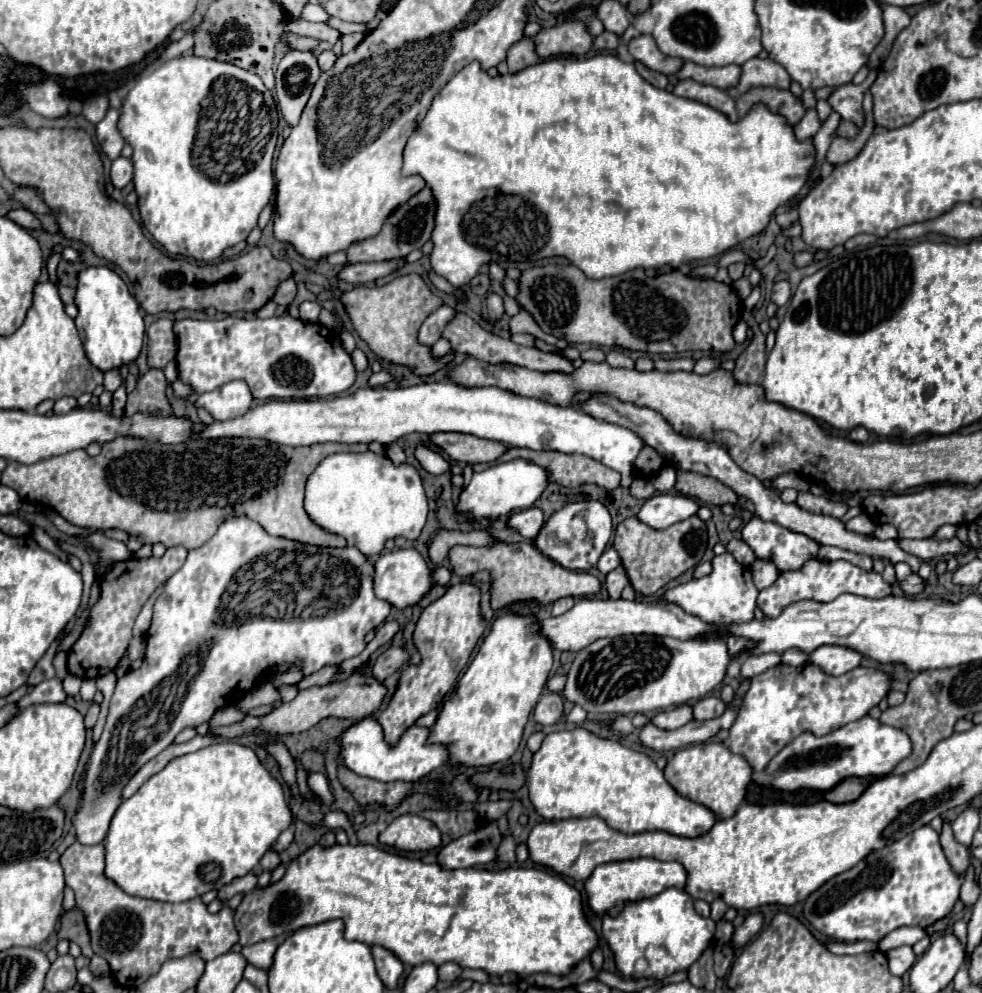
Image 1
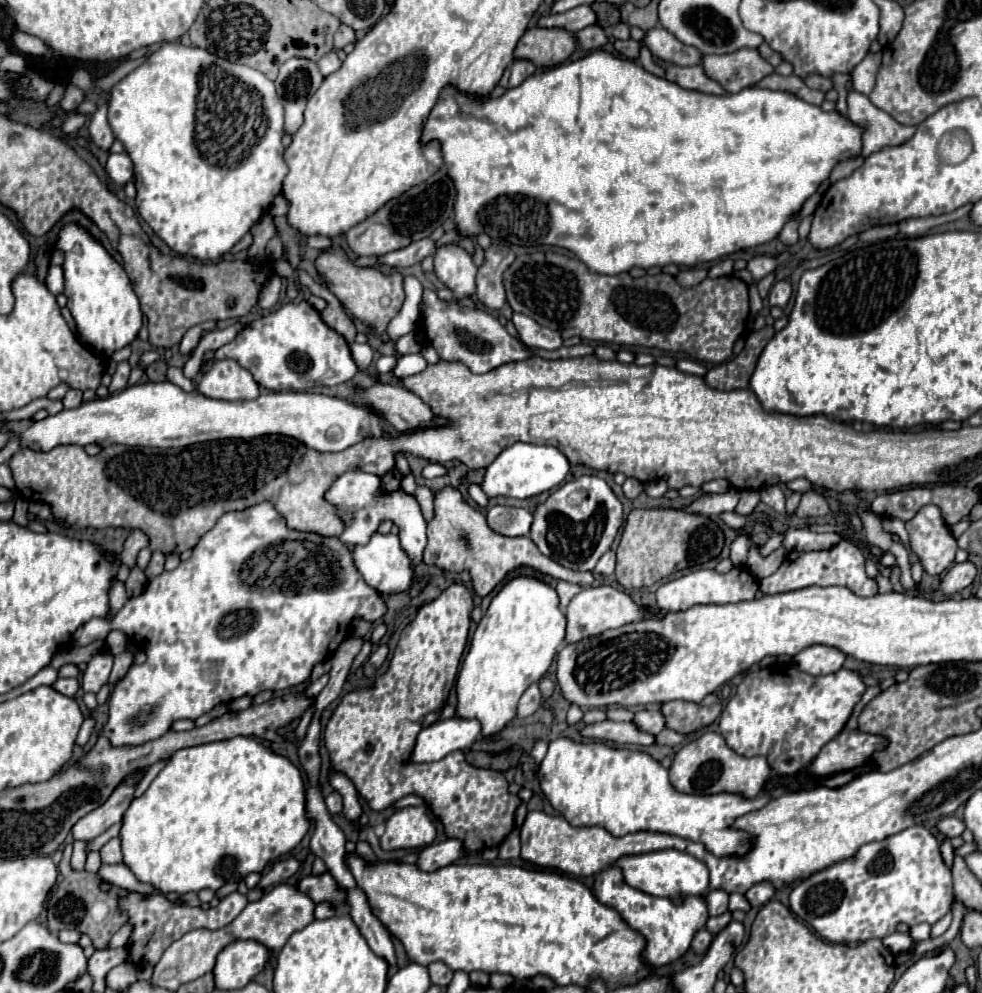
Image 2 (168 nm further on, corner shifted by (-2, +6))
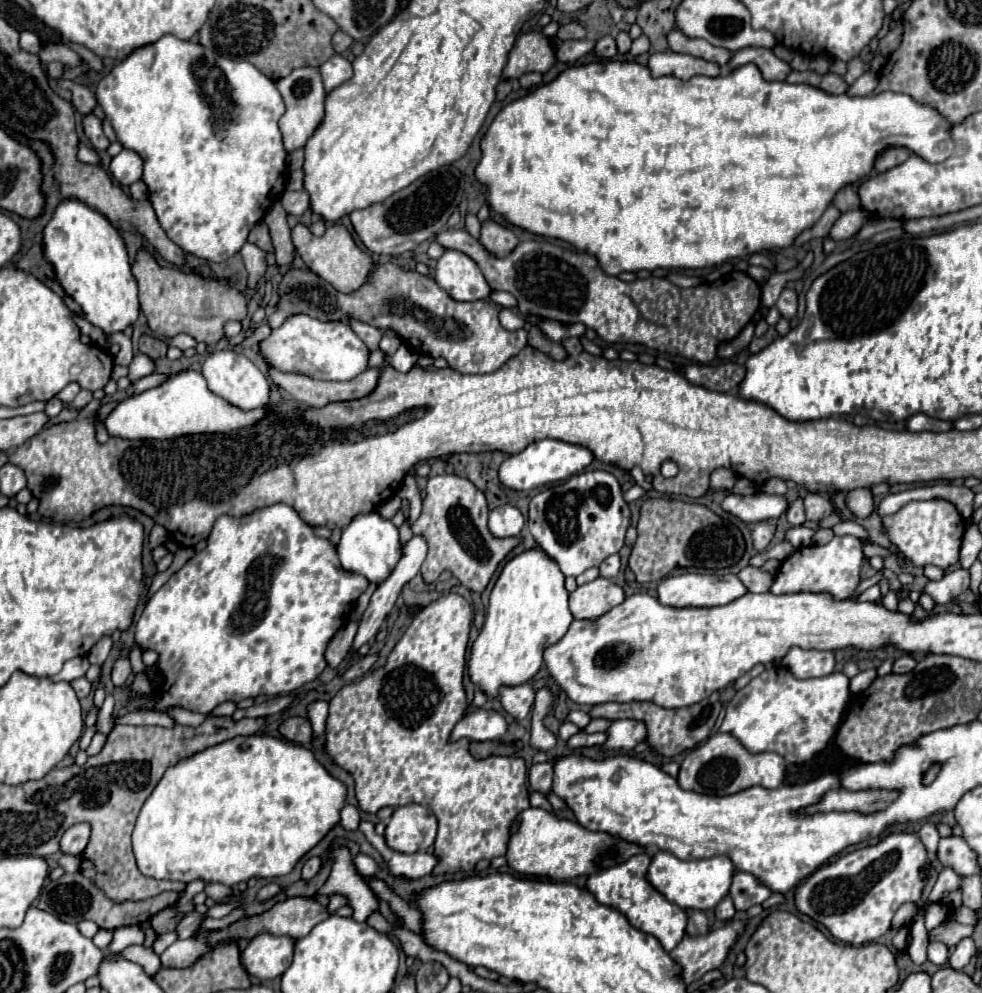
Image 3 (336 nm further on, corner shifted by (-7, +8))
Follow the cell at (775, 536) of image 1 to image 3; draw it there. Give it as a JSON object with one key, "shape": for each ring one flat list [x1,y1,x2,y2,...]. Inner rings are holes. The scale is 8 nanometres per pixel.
{"shape":[[763,523,753,525,753,543,755,543,757,551,763,551,771,539,773,539,773,533,767,525,763,525]]}

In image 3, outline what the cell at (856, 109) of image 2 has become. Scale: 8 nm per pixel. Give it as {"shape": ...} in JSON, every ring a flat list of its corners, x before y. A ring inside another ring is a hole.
{"shape":[[901,147,889,149,889,151,885,151,885,153,877,159,877,163,875,163,875,171,877,171,877,173,885,173,885,171,889,171,889,169,901,165,903,161,907,161,907,157,909,157,907,149,901,149]]}

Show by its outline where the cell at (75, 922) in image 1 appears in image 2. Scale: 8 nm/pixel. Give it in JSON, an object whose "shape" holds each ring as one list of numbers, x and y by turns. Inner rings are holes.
{"shape":[[72,845,64,847,64,857,60,861,60,875,62,879,48,895,48,929,60,931,60,929,74,929,78,933,86,933,92,939,92,945,96,949,106,949,110,937,126,923,126,915,118,909,118,897,126,895,126,889,112,887,110,893,100,889,100,877,96,873,88,871,74,871,68,863,68,857,72,853]]}

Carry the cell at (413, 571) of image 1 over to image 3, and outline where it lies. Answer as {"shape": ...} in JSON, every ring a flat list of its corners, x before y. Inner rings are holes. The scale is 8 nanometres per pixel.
{"shape":[[371,511,367,515,359,513,351,519,347,527,341,529,341,539,337,543,337,555,339,555,341,565,347,571,355,571,373,583,381,583,391,575,395,563,401,557,399,531,389,519,383,519,377,511]]}

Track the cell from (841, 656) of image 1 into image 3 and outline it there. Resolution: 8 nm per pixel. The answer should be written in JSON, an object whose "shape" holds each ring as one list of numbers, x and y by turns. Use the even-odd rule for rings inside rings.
{"shape":[[791,647,789,653,781,659,781,663,793,673,797,679,823,677,833,673,835,655,833,651,817,651,817,649,801,649]]}

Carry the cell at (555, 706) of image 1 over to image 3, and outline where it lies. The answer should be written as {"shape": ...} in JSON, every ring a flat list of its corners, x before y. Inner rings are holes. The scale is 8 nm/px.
{"shape":[[523,683,523,685,515,685,515,687,509,687,509,685,503,685,499,689,499,701,503,705,503,709,515,717,515,719,525,719,527,713,531,711,533,707,533,701,535,701,535,691,529,683]]}

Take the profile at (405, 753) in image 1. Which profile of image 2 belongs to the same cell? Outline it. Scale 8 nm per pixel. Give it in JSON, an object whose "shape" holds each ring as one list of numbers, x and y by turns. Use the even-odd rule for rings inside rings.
{"shape":[[452,717,436,721,424,727,414,743,410,759,406,763,430,763,440,761,452,751,468,749,480,737,480,723,476,719]]}

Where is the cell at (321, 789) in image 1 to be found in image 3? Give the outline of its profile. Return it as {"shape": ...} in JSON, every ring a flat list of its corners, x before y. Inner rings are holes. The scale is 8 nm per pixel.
{"shape":[[345,805,343,811,341,811,341,825,343,825,347,831,357,831,357,829,359,829,359,823,361,823,359,811,357,811,353,805]]}

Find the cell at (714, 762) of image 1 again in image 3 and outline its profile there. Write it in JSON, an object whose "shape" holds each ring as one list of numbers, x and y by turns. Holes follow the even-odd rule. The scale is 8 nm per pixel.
{"shape":[[715,733,683,759,677,781,685,791,707,795,733,795,755,785,775,789,781,785,783,777,785,777,785,759,781,755,777,753,753,755,733,735]]}

